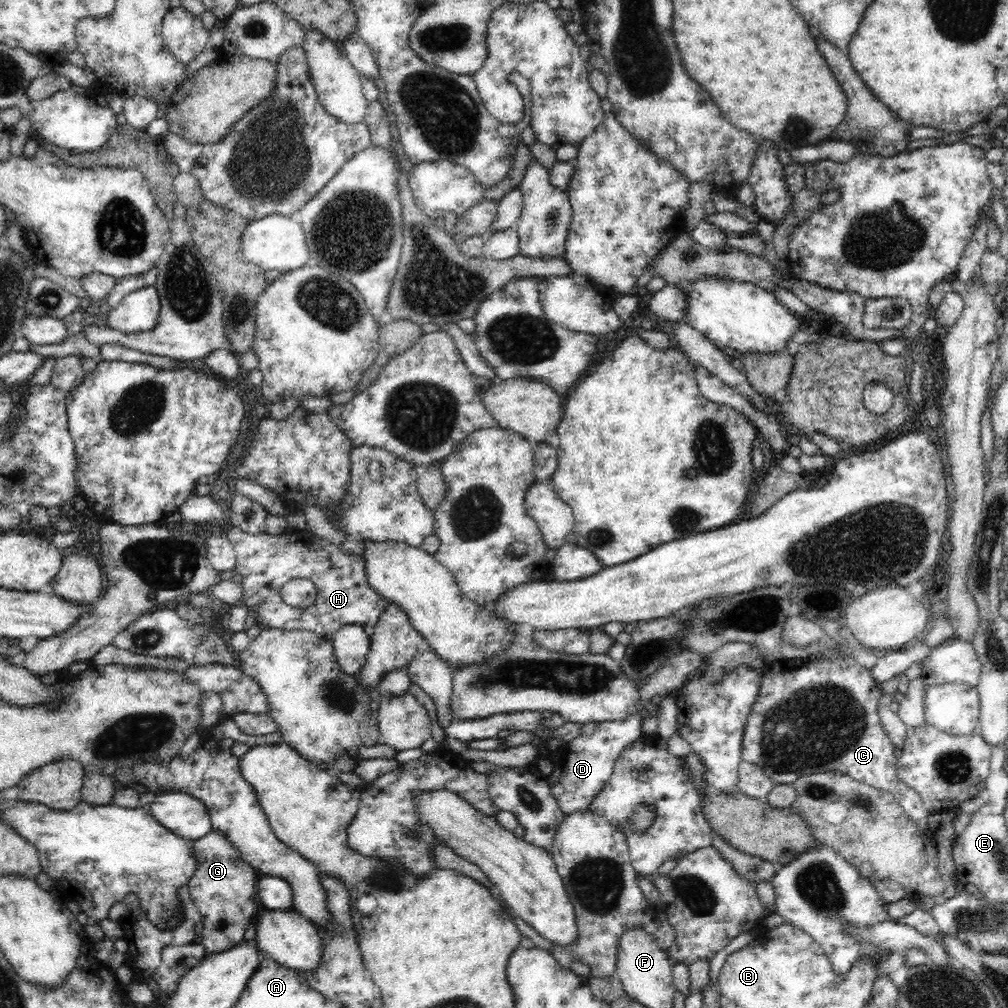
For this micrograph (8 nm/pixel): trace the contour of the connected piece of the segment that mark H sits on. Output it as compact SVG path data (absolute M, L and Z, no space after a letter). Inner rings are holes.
M232 525L232 528L227 533L228 541L236 553L235 574L231 580L241 583L243 592L240 600L246 605L247 610L251 606L256 606L257 618L260 618L262 610L266 610L266 614L262 614L262 618L264 618L262 622L265 623L256 623L260 628L282 627L282 629L304 629L311 630L320 636L330 637L346 625L362 625L368 629L375 625L386 600L367 581L363 556L342 552L338 545L330 544L327 540L317 538L307 533L307 531L295 532L288 530L278 534L278 536L267 533L252 535L244 532L243 529L234 528L234 525ZM293 578L306 578L312 581L317 588L315 601L305 609L296 609L287 606L280 596L282 586Z

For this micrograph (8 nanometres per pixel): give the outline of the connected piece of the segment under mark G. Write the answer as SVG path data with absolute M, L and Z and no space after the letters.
M214 830L192 842L191 854L196 860L196 872L189 878L187 886L201 914L201 941L206 946L206 954L219 953L242 942L246 928L262 910L257 896L258 876L253 866L240 856L239 850Z

